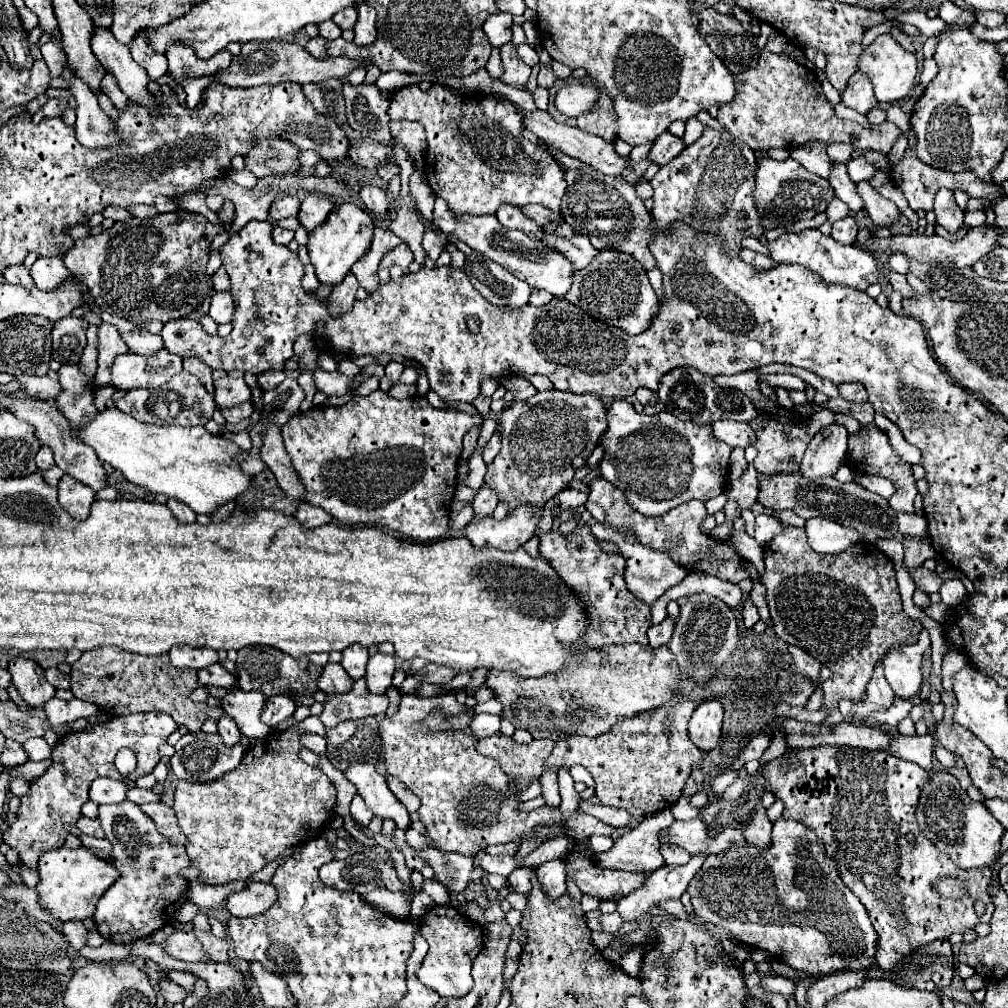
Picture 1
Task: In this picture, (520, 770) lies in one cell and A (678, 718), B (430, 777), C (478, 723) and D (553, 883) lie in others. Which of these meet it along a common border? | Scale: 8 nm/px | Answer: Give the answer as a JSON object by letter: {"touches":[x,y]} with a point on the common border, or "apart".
{"A":{"touches":[547,756]},"B":{"touches":[495,761]},"C":{"touches":[487,737]},"D":"apart"}

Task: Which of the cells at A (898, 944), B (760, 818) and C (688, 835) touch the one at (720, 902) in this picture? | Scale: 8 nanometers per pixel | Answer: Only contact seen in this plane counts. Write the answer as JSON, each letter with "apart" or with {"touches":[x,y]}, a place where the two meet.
{"A":{"touches":[841,879]},"B":{"touches":[766,847]},"C":{"touches":[726,852]}}

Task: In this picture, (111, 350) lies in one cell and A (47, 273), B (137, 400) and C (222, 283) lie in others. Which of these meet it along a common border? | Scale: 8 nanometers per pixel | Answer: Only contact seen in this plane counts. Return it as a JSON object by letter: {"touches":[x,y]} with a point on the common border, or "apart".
{"A":"apart","B":"apart","C":"apart"}

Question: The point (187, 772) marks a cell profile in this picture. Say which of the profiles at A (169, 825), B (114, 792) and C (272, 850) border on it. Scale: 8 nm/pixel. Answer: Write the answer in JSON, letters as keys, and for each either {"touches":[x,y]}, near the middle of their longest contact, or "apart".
{"A":"apart","B":"apart","C":{"touches":[216,779]}}

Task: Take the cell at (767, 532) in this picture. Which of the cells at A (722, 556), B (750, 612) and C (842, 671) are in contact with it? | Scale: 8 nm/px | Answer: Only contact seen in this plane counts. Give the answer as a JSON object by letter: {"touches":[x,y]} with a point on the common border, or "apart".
{"A":"apart","B":"apart","C":{"touches":[775,536]}}

